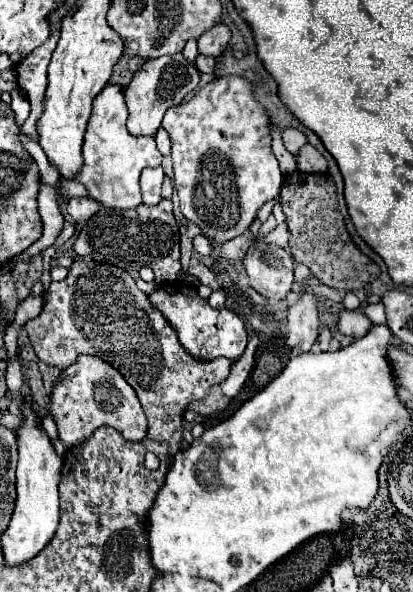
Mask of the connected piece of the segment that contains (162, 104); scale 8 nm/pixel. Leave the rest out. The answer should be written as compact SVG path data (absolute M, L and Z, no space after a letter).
M181 52L173 56L161 56L155 60L147 60L141 66L141 70L135 74L131 84L123 90L125 104L129 108L127 130L131 132L131 136L155 136L167 108L181 104L185 96L197 88L197 84L199 84L199 72L187 64Z

